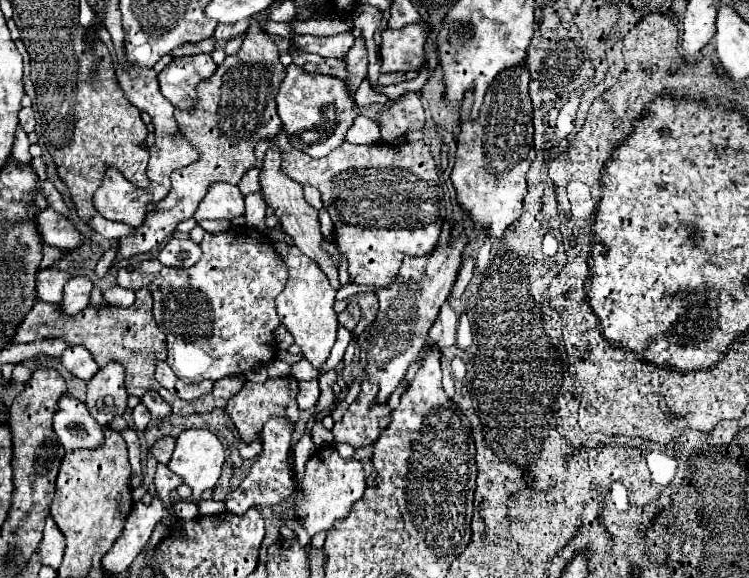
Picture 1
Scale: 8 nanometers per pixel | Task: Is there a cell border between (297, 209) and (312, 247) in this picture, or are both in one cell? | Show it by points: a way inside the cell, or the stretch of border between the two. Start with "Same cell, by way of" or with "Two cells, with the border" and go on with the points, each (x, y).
Same cell, by way of (307, 228)

